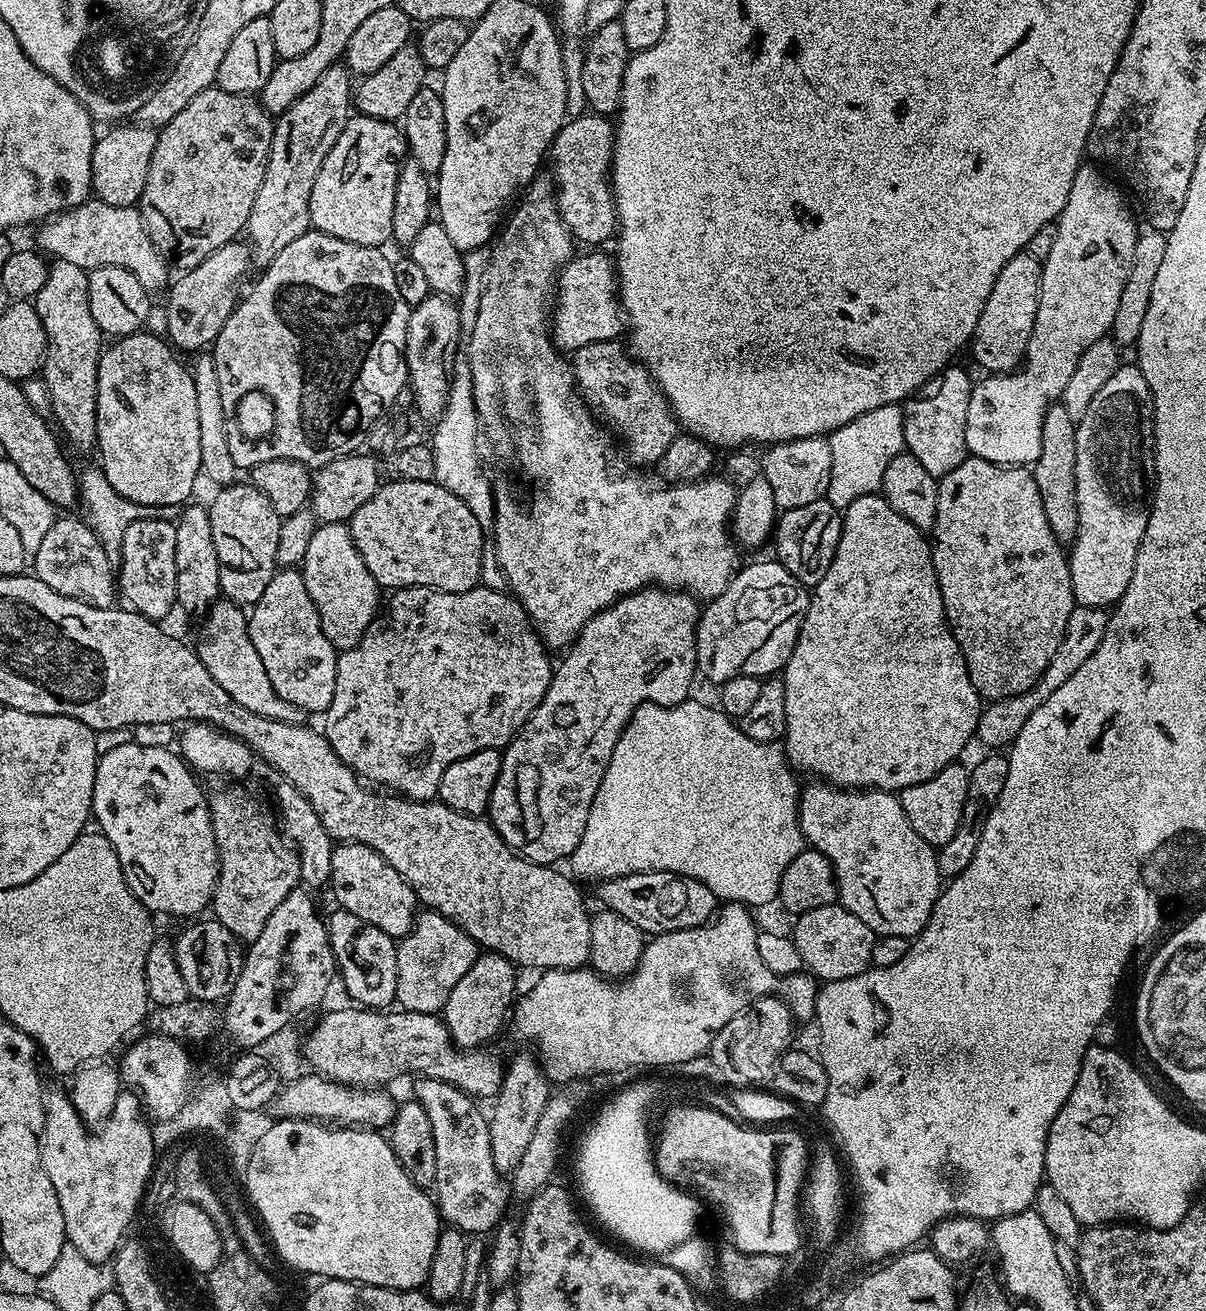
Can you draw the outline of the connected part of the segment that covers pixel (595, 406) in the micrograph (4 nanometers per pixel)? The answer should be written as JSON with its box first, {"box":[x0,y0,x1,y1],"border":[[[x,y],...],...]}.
{"box":[571,339,678,466],"border":[[[619,339],[599,340],[571,353],[572,379],[588,408],[594,410],[609,429],[616,428],[617,434],[628,443],[629,458],[636,464],[656,466],[662,454],[670,450],[670,442],[676,440],[678,421],[660,385],[620,343]]]}

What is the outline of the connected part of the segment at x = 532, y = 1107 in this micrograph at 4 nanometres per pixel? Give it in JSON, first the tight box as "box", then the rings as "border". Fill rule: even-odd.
{"box":[488,1055,550,1174],"border":[[[535,1055],[516,1056],[507,1061],[504,1081],[494,1097],[492,1112],[488,1116],[490,1130],[490,1150],[494,1158],[494,1166],[501,1174],[511,1174],[522,1162],[522,1154],[526,1154],[526,1146],[530,1146],[530,1138],[534,1130],[538,1130],[538,1118],[542,1118],[542,1110],[546,1110],[546,1102],[550,1095],[550,1081],[540,1067]]]}

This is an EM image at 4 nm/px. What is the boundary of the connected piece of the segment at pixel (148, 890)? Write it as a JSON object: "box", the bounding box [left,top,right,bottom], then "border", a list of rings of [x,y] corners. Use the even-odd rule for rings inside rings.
{"box":[92,742,220,917],"border":[[[131,742],[120,746],[115,746],[112,750],[101,755],[96,761],[96,777],[94,778],[94,794],[92,795],[92,816],[94,817],[95,827],[103,832],[107,840],[114,846],[114,854],[118,854],[118,862],[122,874],[128,883],[128,889],[132,895],[146,906],[149,912],[164,916],[194,916],[199,917],[199,912],[209,907],[212,892],[216,888],[216,879],[220,873],[220,863],[218,862],[218,846],[214,842],[214,830],[212,829],[212,809],[209,797],[204,796],[200,789],[197,777],[191,768],[184,763],[183,759],[175,751],[168,748],[159,748],[156,744],[138,744]]]}

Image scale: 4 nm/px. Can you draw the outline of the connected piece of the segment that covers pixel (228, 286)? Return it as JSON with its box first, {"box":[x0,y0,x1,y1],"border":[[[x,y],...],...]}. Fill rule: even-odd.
{"box":[164,242,253,353],"border":[[[233,242],[214,250],[214,254],[198,262],[198,266],[181,271],[177,280],[175,277],[174,283],[166,292],[168,304],[166,303],[164,313],[168,327],[167,339],[181,353],[199,353],[215,341],[226,318],[230,318],[238,303],[236,287],[239,286],[240,279],[247,274],[248,267],[253,267],[253,264],[251,247],[244,242]]]}

